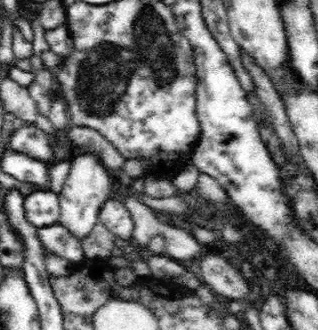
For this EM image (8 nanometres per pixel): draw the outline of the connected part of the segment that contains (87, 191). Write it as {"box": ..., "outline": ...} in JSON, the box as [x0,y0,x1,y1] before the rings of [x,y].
{"box":[58,152,111,242],"outline":[[[91,152],[77,156],[69,163],[70,171],[67,180],[58,193],[60,203],[58,224],[65,227],[73,236],[77,237],[78,241],[82,242],[83,239],[87,239],[89,232],[98,224],[100,207],[111,195],[111,179],[109,179],[106,167]]]}

